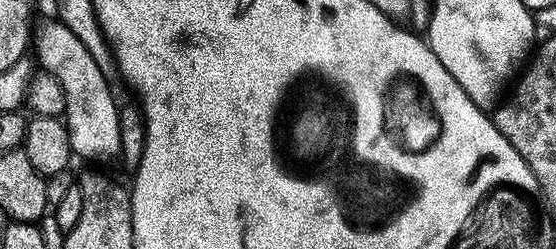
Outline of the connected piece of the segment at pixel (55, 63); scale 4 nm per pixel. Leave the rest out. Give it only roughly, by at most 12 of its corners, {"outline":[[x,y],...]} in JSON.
{"outline":[[63,22],[35,37],[75,157],[119,159],[121,109]]}

